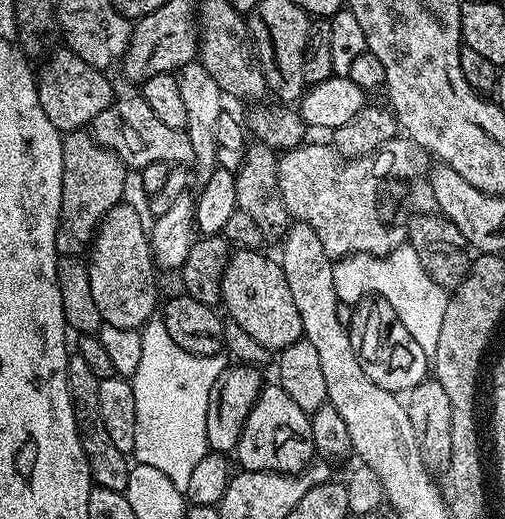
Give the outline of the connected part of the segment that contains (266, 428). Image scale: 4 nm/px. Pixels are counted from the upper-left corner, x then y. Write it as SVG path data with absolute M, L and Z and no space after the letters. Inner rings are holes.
M280 384L262 385L261 394L255 400L243 432L237 441L235 457L241 470L258 470L276 474L299 474L314 461L313 433L310 415L305 413Z

